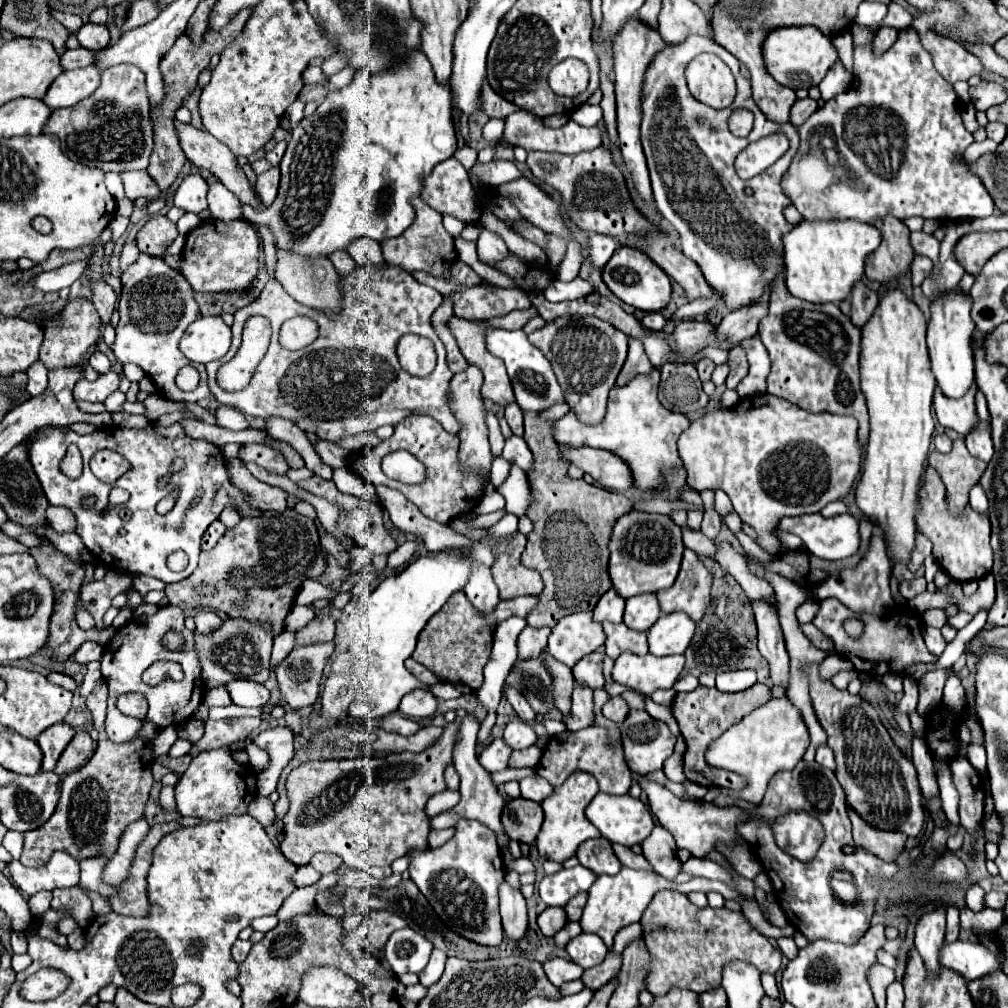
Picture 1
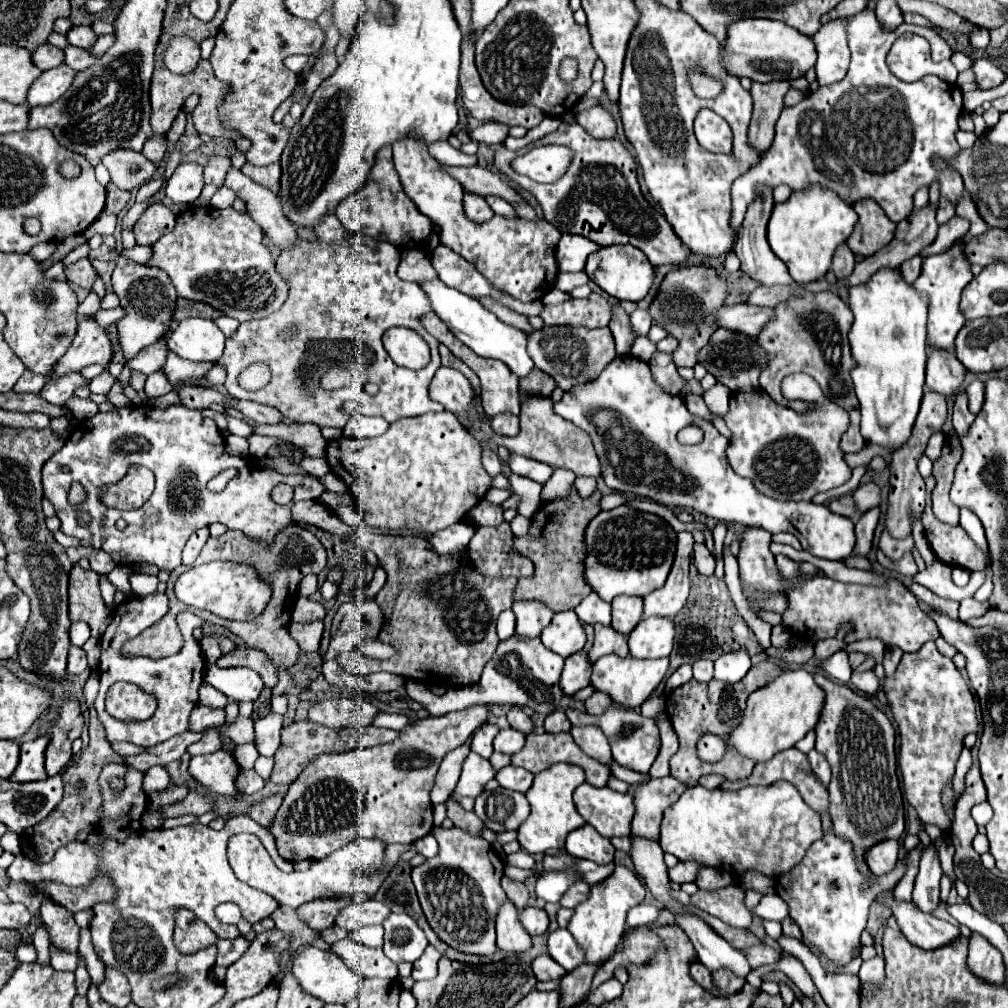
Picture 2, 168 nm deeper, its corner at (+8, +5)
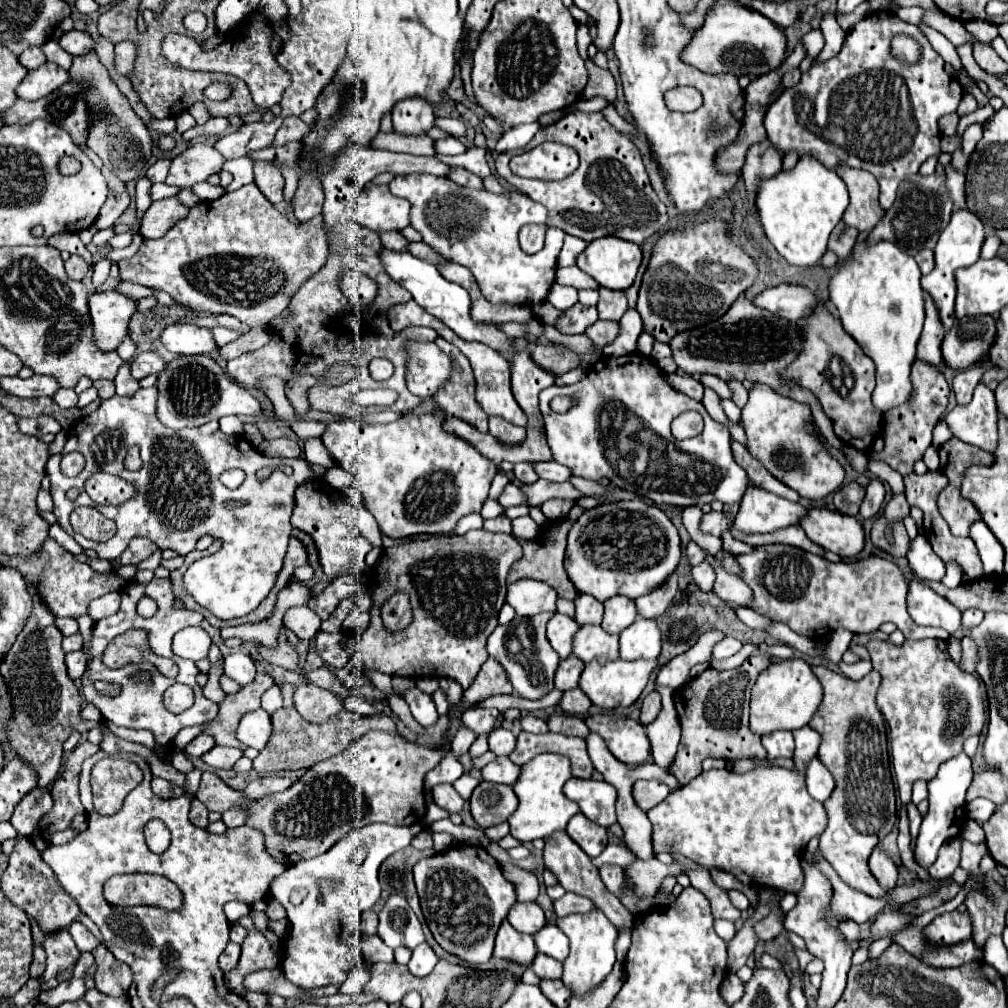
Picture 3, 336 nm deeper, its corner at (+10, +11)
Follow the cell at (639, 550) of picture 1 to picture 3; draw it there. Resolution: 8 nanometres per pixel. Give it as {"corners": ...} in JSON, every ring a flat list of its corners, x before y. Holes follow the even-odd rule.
{"corners":[[634,499,586,509,568,533,564,567,578,593,590,593,598,601,606,601,614,595,636,599,650,593,676,571,678,563,678,529,658,507]]}

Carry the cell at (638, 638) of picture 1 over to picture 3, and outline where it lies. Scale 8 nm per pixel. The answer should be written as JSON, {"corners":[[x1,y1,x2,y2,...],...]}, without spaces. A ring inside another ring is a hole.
{"corners":[[584,625,574,635,572,653,584,663,590,663,592,659,598,659,600,663,614,661,618,659,618,635,606,633,600,625]]}

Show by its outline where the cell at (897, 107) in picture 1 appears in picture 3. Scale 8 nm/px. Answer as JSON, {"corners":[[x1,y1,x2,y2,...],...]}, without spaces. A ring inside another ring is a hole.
{"corners":[[880,11,866,15,852,27,838,55,828,61,814,63,808,71,802,73,798,85,784,89,768,107,764,115,764,127,772,145,782,153,798,151,800,155,812,155,830,169,836,169,838,165,848,165,870,171,880,185,880,207,890,209,898,183,906,175,916,173,928,157,940,155,938,119,942,115,954,113,958,109,958,103,962,101,962,95,962,85,956,77,946,73,944,59,932,49,920,29,902,21,894,13],[896,35,908,35,918,41,922,53,916,63,892,57,890,45]]}

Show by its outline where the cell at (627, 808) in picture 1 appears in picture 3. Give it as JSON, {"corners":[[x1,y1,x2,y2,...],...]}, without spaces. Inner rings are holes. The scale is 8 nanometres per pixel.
{"corners":[[568,779,564,783,564,795,578,803,580,811,594,823,610,827,616,823,616,789,606,781,594,779]]}

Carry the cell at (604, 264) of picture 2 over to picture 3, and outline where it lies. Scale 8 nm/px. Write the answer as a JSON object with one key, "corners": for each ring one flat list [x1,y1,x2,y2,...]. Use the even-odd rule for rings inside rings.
{"corners":[[602,237,598,241,592,241,576,257,576,265,594,277,600,287,620,291,628,289,634,283,640,261,640,247,618,237]]}

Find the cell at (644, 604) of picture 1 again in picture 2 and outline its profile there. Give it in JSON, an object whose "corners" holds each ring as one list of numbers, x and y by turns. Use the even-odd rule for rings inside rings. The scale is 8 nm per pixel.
{"corners":[[620,595,612,601,612,627,622,635,628,635,642,619,642,597]]}

